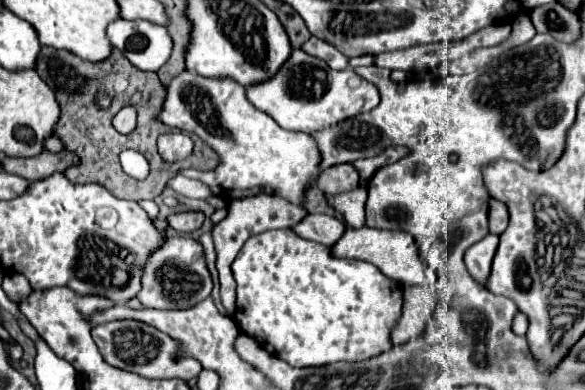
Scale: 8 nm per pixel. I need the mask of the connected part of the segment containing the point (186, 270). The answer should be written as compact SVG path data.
M174 237L166 239L164 247L150 257L150 263L144 269L142 291L138 293L138 299L144 307L150 309L190 309L198 305L202 299L210 297L210 291L212 279L206 269L200 243L186 237Z

